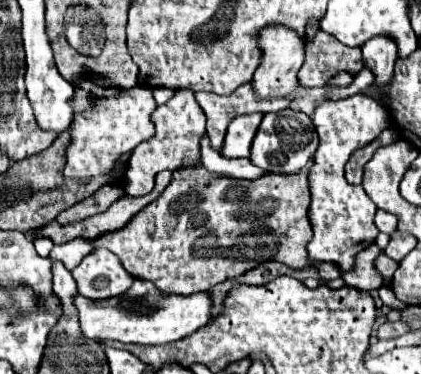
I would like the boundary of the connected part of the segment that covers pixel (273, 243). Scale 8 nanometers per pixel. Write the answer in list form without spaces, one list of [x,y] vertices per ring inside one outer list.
[[[197,162],[197,166],[175,170],[169,186],[159,194],[159,198],[145,206],[145,210],[141,210],[141,214],[137,214],[125,228],[105,234],[97,238],[97,242],[75,238],[73,242],[53,246],[49,258],[51,262],[61,262],[67,270],[73,270],[91,250],[103,246],[111,250],[135,278],[153,282],[161,292],[183,296],[211,290],[215,284],[225,282],[227,278],[237,278],[269,260],[283,262],[289,268],[305,268],[309,266],[307,242],[313,236],[313,228],[307,218],[307,174],[309,168],[305,166],[305,170],[299,170],[297,174],[265,174],[257,180],[237,180],[217,176],[209,172],[203,162]]]

